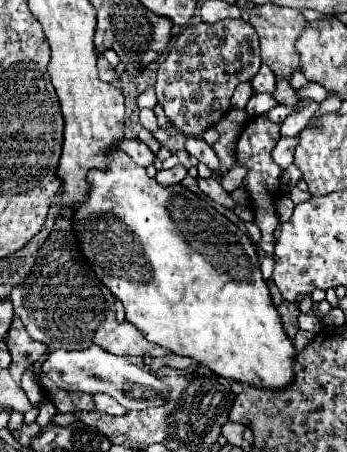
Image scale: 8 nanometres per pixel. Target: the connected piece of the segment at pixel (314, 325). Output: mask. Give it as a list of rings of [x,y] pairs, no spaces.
[[[300,314],[298,318],[300,322],[300,330],[310,330],[310,332],[318,332],[322,328],[320,320],[316,316],[310,316],[310,314]]]

